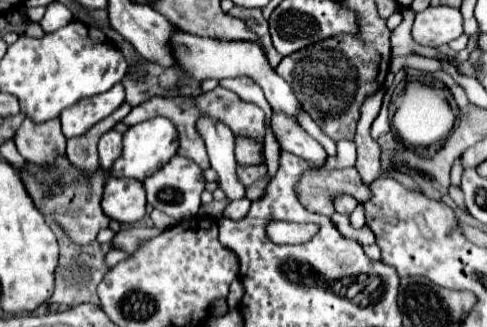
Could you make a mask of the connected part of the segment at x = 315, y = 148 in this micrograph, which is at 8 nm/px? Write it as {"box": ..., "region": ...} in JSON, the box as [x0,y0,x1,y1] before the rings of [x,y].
{"box":[269,112,327,166],"region":[[[273,112],[269,124],[271,132],[279,132],[279,140],[283,140],[283,144],[279,144],[281,150],[297,154],[315,166],[321,166],[327,158],[325,148],[315,138],[311,138],[299,124],[295,124],[295,120],[287,120],[287,116],[275,116]]]}

